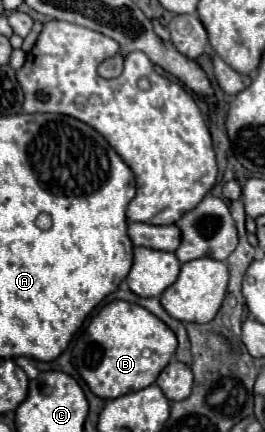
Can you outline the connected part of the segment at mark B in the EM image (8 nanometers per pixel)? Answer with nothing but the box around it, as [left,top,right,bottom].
[72,300,176,400]

